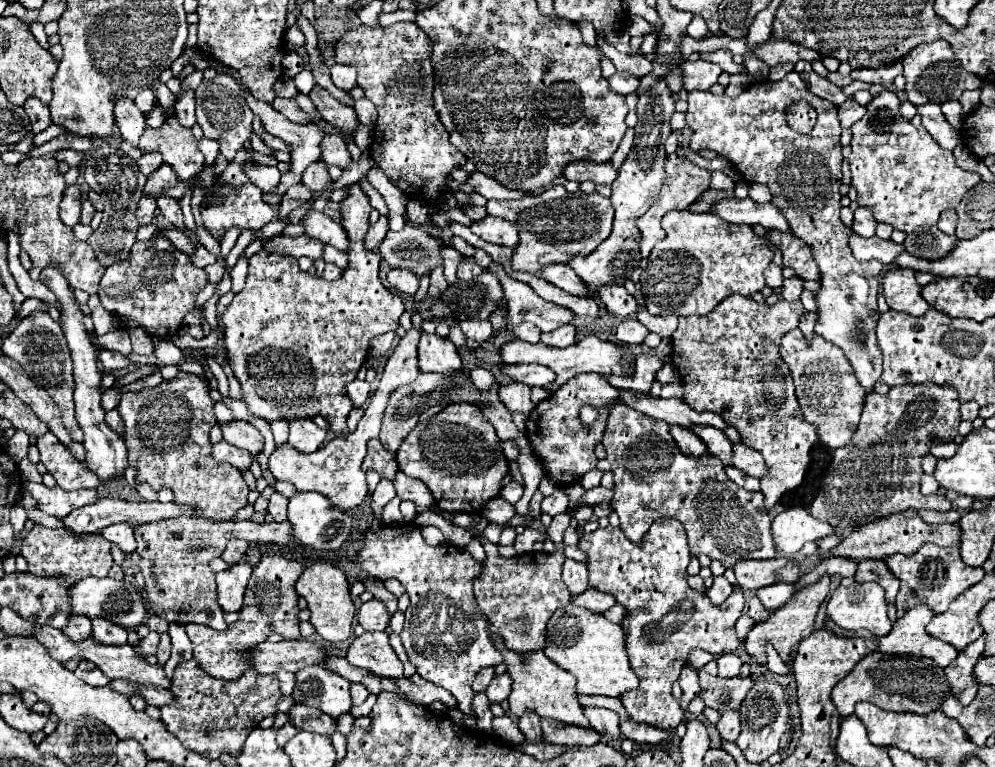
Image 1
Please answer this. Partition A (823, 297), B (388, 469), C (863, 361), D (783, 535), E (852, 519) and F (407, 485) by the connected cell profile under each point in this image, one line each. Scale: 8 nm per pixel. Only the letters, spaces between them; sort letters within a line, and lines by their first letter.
A C
B
D
E
F

